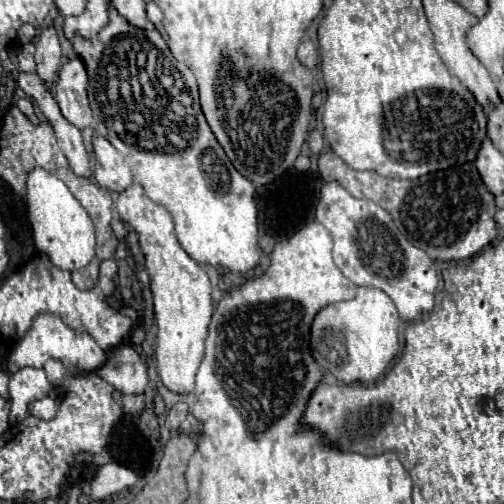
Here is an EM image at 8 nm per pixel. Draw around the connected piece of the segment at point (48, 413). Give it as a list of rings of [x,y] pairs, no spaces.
[[[41,398],[41,400],[35,400],[31,404],[31,414],[37,416],[37,418],[43,418],[43,420],[51,420],[55,416],[57,408],[55,408],[55,400],[51,398]]]

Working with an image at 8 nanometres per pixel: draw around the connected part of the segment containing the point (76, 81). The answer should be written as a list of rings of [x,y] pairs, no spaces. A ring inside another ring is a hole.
[[[71,58],[59,70],[55,84],[55,100],[63,116],[77,128],[91,124],[91,108],[87,100],[87,70],[79,58]]]

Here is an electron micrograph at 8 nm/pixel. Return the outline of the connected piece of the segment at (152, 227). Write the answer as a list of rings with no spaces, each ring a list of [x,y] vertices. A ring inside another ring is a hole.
[[[133,184],[119,194],[117,210],[119,216],[137,230],[139,244],[145,254],[145,268],[151,276],[155,322],[159,328],[155,340],[159,378],[167,390],[189,394],[195,388],[195,374],[203,360],[203,344],[213,314],[211,282],[205,270],[177,242],[169,212],[161,204],[145,198],[145,192],[139,184]]]

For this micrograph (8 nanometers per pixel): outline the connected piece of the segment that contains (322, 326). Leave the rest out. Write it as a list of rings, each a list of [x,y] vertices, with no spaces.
[[[359,288],[353,300],[329,304],[313,320],[311,350],[321,368],[339,382],[375,382],[399,352],[399,314],[393,300],[379,288]]]

